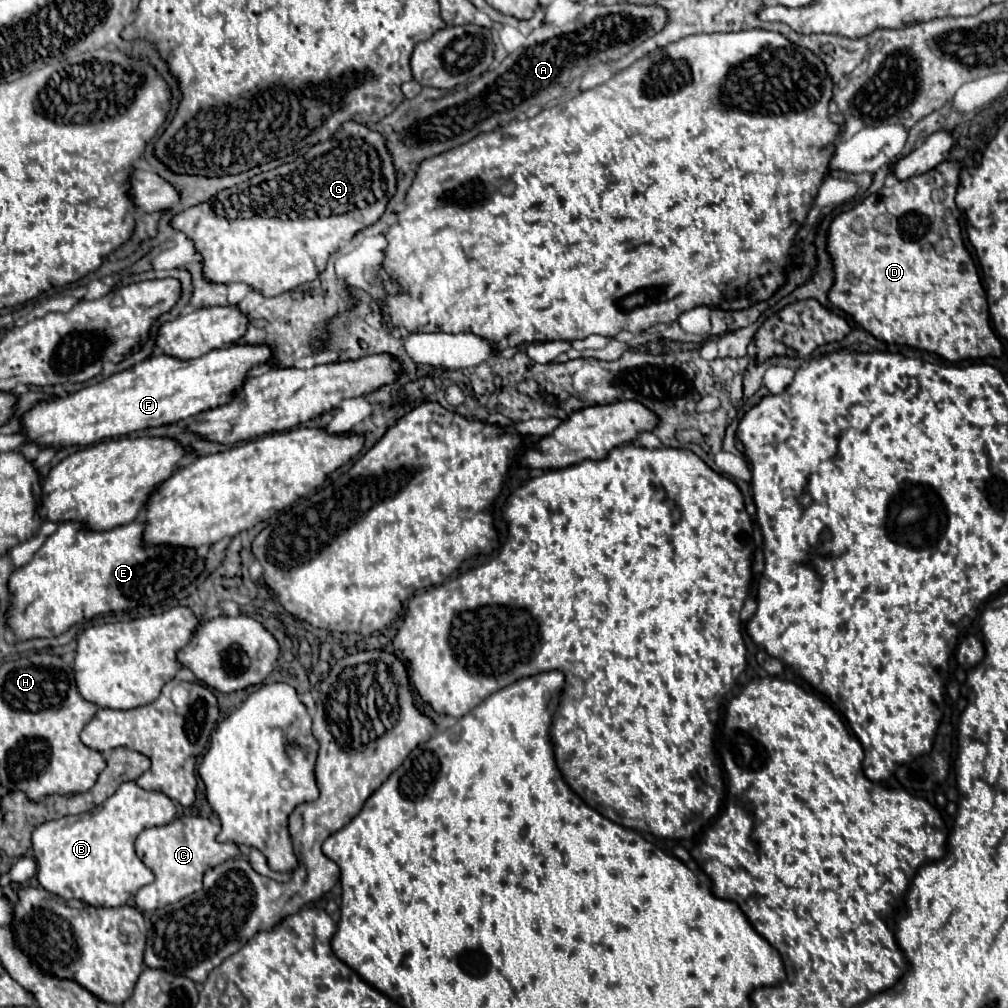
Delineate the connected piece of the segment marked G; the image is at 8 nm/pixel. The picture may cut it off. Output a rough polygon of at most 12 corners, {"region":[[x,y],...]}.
{"region":[[350,120],[176,214],[208,280],[278,296],[376,224],[386,138]]}

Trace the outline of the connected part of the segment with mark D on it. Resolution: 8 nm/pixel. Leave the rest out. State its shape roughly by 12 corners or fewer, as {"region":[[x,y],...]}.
{"region":[[960,162],[834,218],[836,308],[950,362],[1002,356]]}

